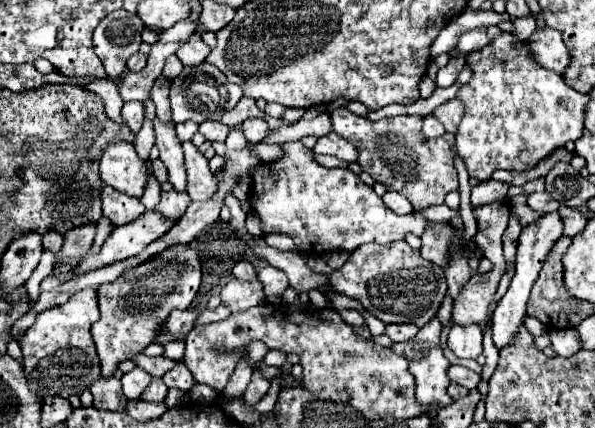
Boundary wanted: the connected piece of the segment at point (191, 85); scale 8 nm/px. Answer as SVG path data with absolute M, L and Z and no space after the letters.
M200 64L192 68L184 68L170 86L170 106L172 106L172 120L174 122L206 122L206 120L220 120L220 116L232 110L238 100L242 98L242 88L230 84L226 76L210 64Z

